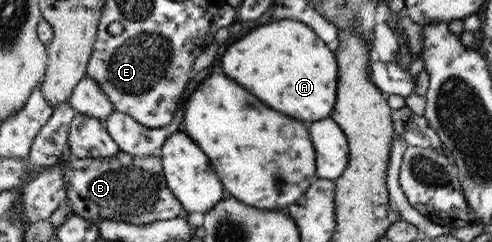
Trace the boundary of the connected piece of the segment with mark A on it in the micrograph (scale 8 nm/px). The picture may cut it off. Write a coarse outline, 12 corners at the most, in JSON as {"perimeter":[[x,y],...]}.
{"perimeter":[[301,21],[260,24],[222,69],[268,107],[330,118],[335,53]]}

